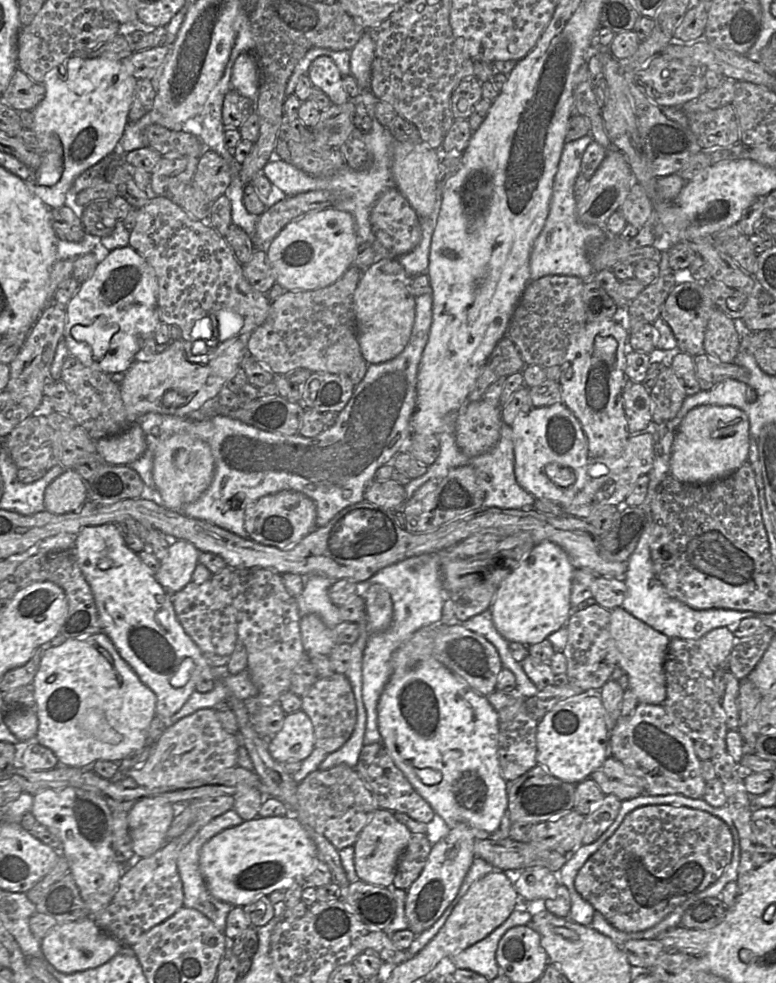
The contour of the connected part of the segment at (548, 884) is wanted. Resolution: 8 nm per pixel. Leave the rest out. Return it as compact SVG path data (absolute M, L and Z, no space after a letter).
M530 867L514 884L514 888L521 901L543 902L556 894L558 883L550 870L544 867Z

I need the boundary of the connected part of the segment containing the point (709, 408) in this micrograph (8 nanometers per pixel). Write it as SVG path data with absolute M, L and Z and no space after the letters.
M702 405L690 410L677 428L671 452L670 474L682 483L701 485L723 479L747 462L749 420L733 406Z

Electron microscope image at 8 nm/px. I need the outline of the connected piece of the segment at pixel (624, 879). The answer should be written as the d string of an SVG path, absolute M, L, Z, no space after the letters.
M646 805L625 816L611 837L581 867L574 886L616 929L627 933L644 931L715 882L731 861L732 849L730 828L720 818L686 806Z

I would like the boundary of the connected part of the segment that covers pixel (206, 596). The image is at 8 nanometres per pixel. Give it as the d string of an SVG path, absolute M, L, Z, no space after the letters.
M211 579L201 584L191 581L180 591L170 593L170 599L179 623L208 663L213 667L226 667L237 642L235 609L228 588Z

